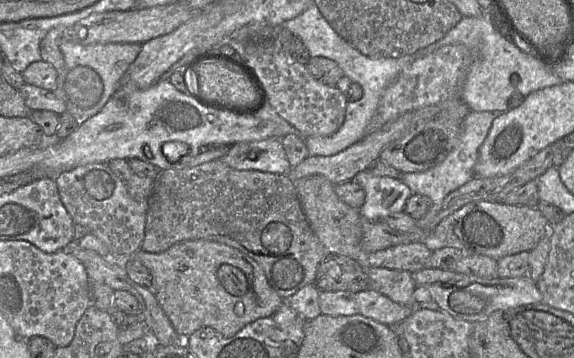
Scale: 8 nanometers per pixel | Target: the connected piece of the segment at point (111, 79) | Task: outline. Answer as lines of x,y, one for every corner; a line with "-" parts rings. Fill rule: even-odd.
69,40
60,44
65,67
58,75
55,95
64,101
67,112
84,123
98,114
119,88
122,79
142,49
140,43
105,43
80,45

